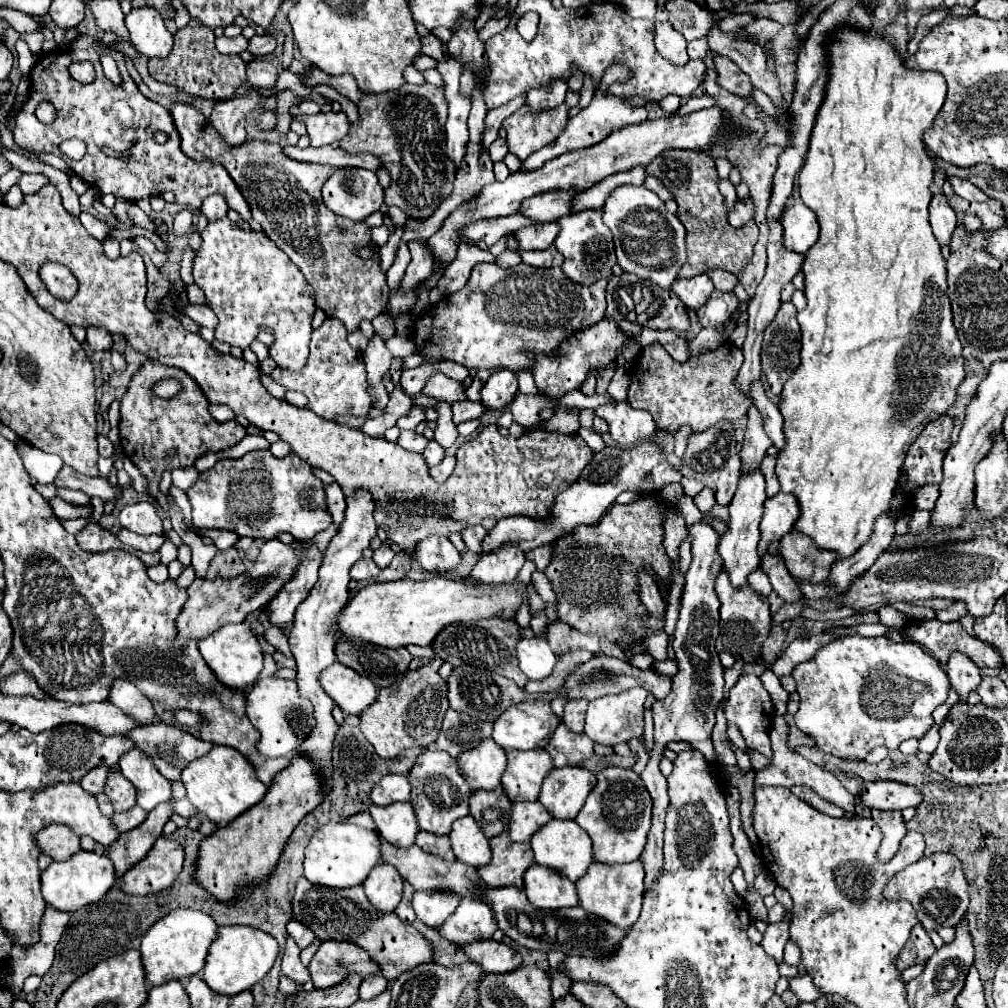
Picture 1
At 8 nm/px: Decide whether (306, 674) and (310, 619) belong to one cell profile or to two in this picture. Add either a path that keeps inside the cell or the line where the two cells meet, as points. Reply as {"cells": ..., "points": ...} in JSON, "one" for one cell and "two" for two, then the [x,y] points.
{"cells":"one","points":[[311,647]]}

